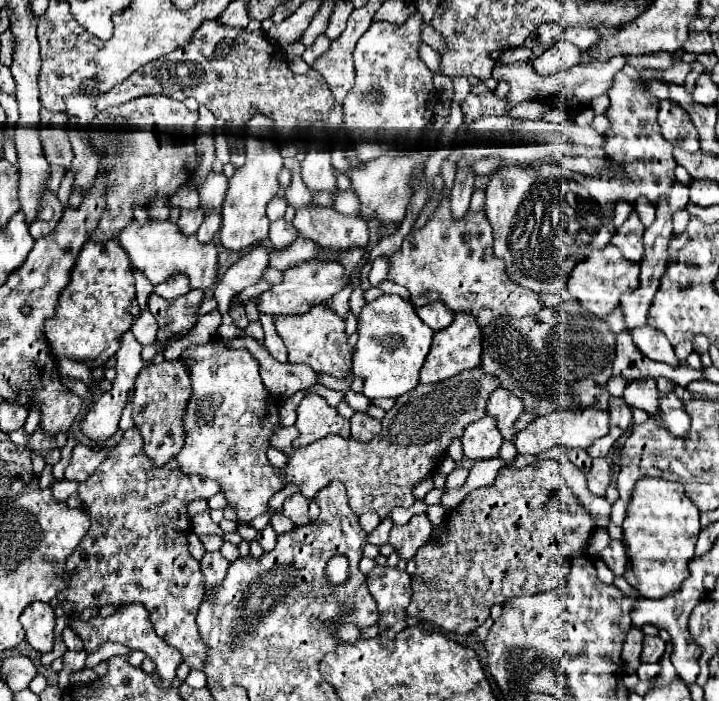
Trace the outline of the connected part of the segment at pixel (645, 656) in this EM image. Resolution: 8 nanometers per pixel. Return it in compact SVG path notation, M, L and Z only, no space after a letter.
M646 636L642 648L642 662L658 662L664 654L664 640L660 636Z

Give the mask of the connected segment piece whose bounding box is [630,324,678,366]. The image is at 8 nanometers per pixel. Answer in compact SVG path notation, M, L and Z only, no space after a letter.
M638 326L638 330L630 330L634 344L642 350L644 356L656 362L666 362L670 366L678 366L678 358L674 354L674 348L670 342L666 342L666 336L660 330L654 330L652 326Z

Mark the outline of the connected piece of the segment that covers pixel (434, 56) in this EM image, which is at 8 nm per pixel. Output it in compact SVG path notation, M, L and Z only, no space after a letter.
M422 44L422 46L420 46L420 58L424 60L424 64L426 64L434 74L440 72L440 62L442 62L440 52L436 52L436 50L430 48L428 44Z

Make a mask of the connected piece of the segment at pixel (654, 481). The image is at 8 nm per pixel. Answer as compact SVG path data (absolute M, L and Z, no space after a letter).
M652 476L642 478L632 490L632 498L630 498L622 528L624 528L624 546L628 552L626 580L634 588L638 588L640 596L642 598L662 598L670 592L680 590L682 582L690 576L688 562L694 558L694 546L698 540L698 532L700 532L700 512L694 506L694 502L686 498L682 486L678 486L678 482L670 482L664 478L652 478Z

